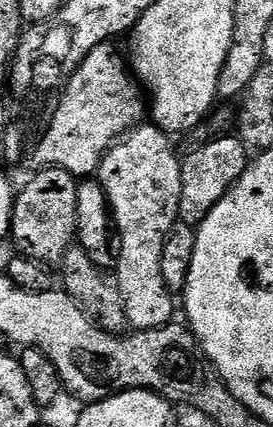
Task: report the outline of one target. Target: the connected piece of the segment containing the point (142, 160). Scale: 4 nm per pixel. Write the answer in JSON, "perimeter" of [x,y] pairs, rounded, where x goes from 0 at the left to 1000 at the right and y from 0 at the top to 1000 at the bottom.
{"perimeter":[[[527,286],[436,333],[414,337],[366,384],[359,419],[396,454],[396,485],[418,508],[418,534],[432,546],[432,607],[418,618],[418,644],[440,686],[447,717],[473,761],[502,778],[604,768],[634,756],[634,686],[593,660],[593,576],[604,550],[648,525],[667,454],[663,368],[630,349],[619,311],[597,309],[553,286]]]}

